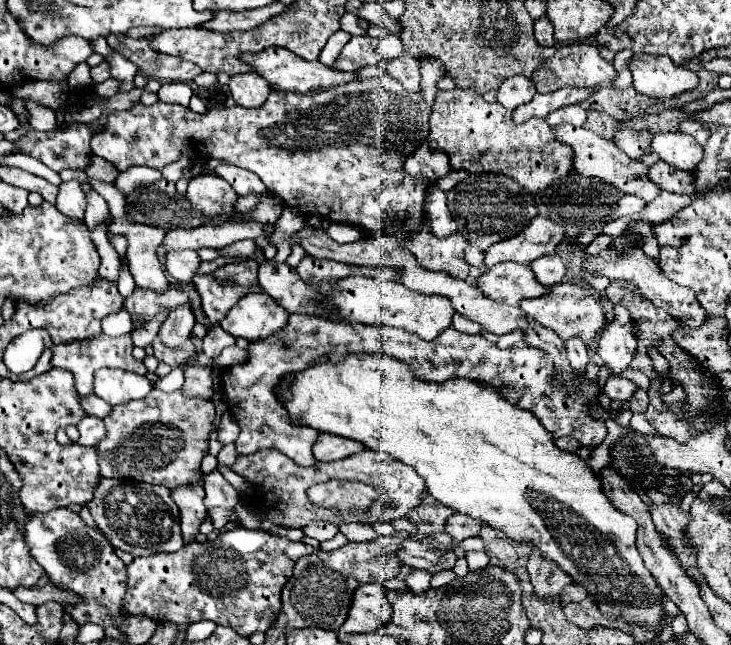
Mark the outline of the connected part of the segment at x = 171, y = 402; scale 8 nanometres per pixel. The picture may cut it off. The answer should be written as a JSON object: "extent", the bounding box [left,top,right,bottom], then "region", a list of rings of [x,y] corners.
{"extent":[98,389,214,489],"region":[[[152,389],[144,399],[112,407],[104,417],[106,437],[98,441],[100,477],[132,479],[174,489],[198,481],[200,463],[208,449],[214,421],[214,405],[206,399],[188,399],[182,391],[164,393]]]}

